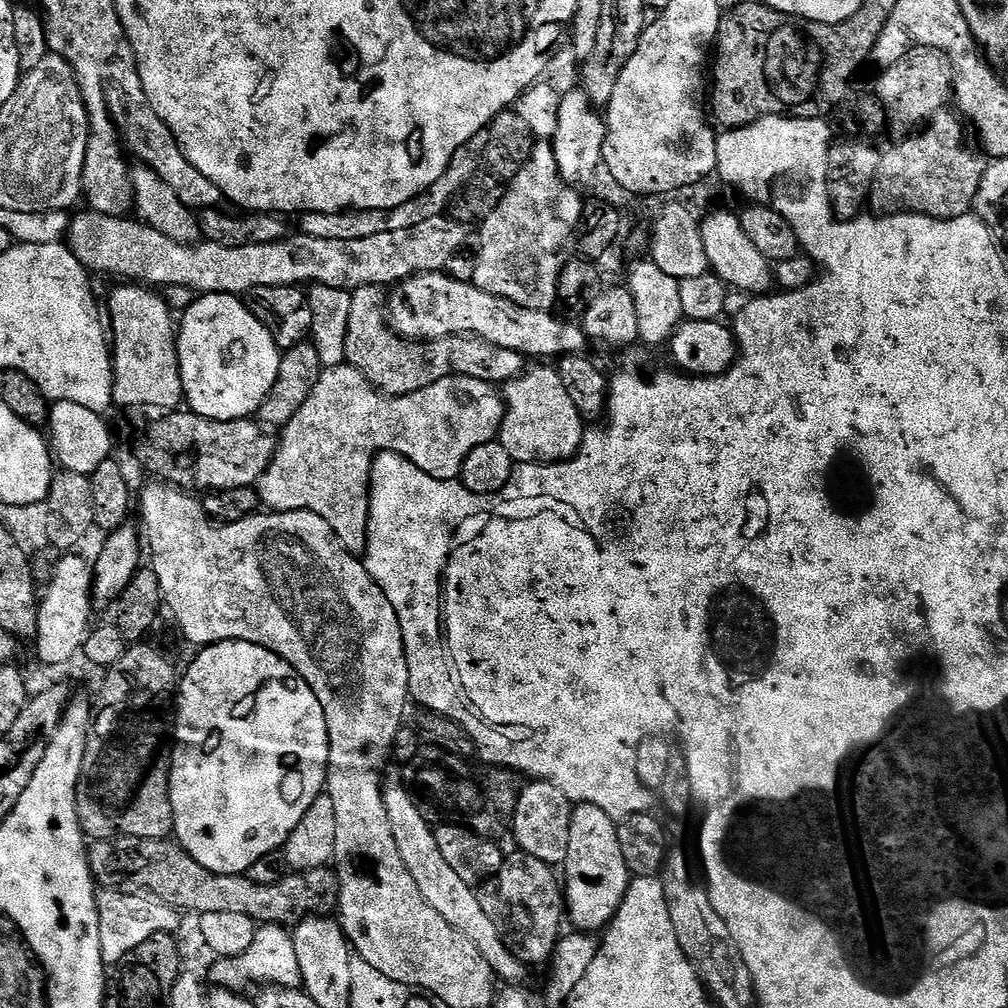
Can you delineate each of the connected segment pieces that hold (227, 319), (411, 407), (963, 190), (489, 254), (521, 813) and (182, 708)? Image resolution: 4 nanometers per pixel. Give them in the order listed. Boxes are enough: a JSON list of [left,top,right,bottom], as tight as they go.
[[176,292,282,420],[258,362,506,552],[871,110,986,220],[471,170,585,312],[511,780,573,866],[170,640,328,876]]

